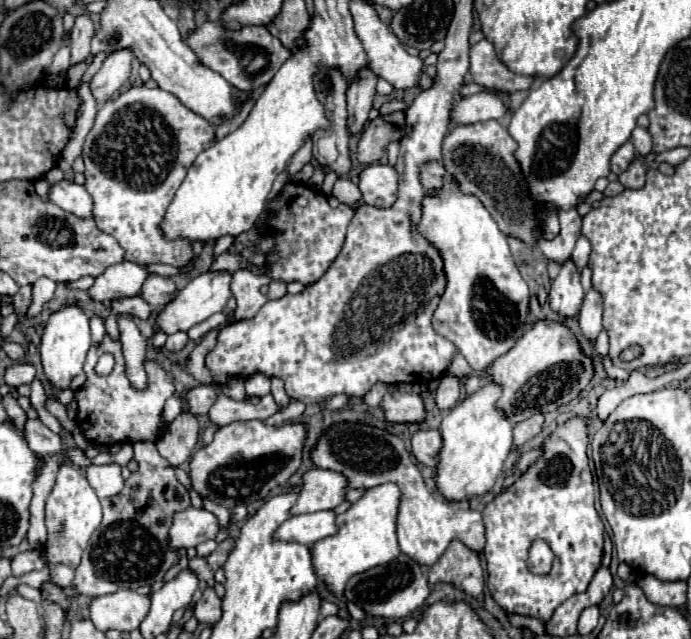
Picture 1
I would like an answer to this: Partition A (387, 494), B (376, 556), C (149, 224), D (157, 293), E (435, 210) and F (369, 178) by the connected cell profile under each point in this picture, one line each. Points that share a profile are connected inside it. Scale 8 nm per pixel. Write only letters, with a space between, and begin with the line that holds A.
A B
C
D
E
F

